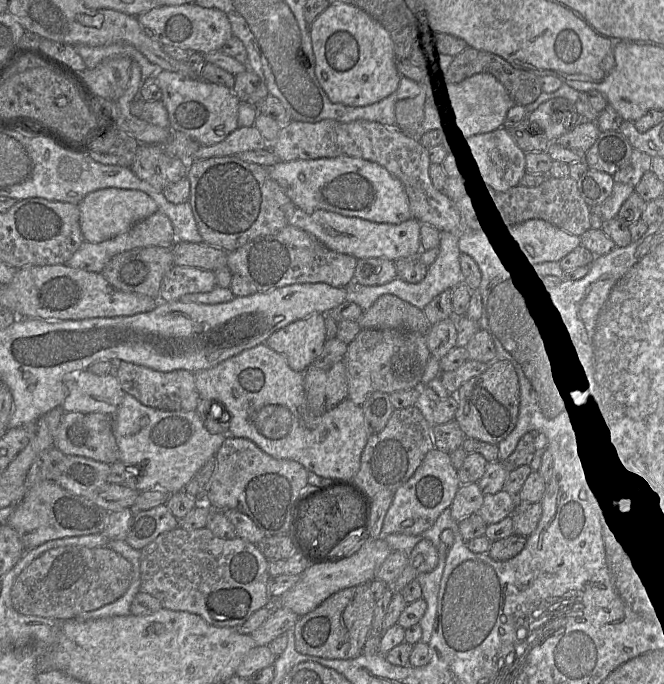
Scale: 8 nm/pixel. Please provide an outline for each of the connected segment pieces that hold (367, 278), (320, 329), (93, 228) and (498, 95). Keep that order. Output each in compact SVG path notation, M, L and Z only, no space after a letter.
M382 258L358 259L354 282L364 286L378 286L391 282L397 277L394 262Z
M312 314L277 330L265 344L283 355L292 370L304 373L320 355L325 342L325 315Z
M105 188L89 193L78 204L84 241L100 243L123 234L158 210L156 202L139 190Z
M479 73L467 81L450 85L446 91L443 120L455 134L478 137L505 126L507 113L515 103L505 87L489 73Z

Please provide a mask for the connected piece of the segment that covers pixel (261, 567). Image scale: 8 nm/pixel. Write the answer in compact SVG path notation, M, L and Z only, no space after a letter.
M208 528L186 530L175 529L159 535L145 546L140 556L140 592L157 598L162 608L173 611L186 611L197 614L208 624L220 628L237 628L246 622L258 609L270 606L268 590L268 560L255 544L238 536L234 539L216 537Z

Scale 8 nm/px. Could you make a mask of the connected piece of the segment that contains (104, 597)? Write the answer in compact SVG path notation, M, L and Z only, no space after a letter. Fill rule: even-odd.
M63 546L44 552L22 571L13 584L11 602L25 616L66 620L116 601L131 580L131 563L114 550Z

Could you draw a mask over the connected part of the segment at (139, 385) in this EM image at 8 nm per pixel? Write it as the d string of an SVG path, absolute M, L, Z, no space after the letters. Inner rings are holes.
M121 361L116 378L125 394L132 395L145 406L168 411L195 411L199 394L195 387L194 373L187 370L160 372L151 368Z

